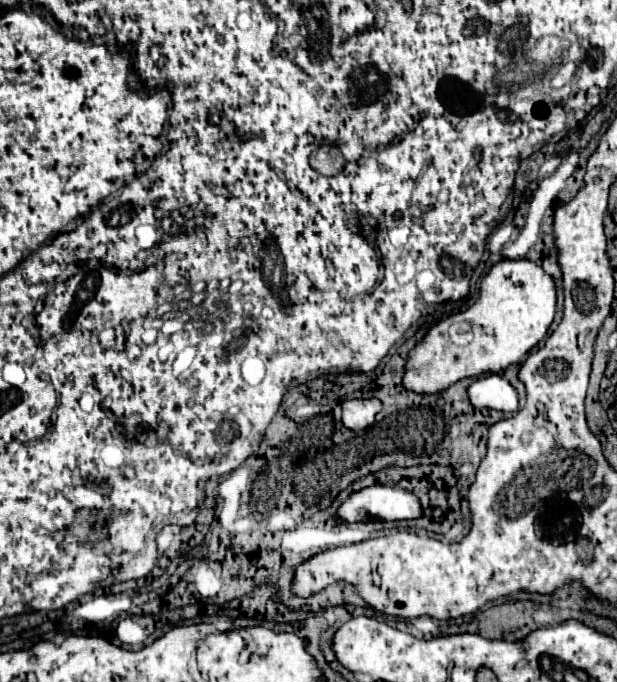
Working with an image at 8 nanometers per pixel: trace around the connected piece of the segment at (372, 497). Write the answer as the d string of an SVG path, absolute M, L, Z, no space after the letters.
M378 483L352 493L352 497L348 497L344 505L364 505L366 519L378 519L378 521L424 517L422 503L412 491L382 487Z

